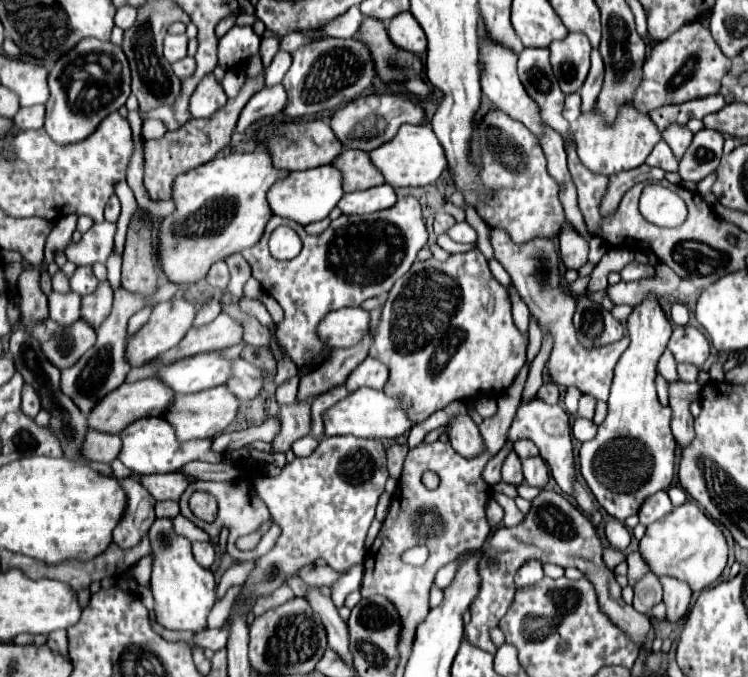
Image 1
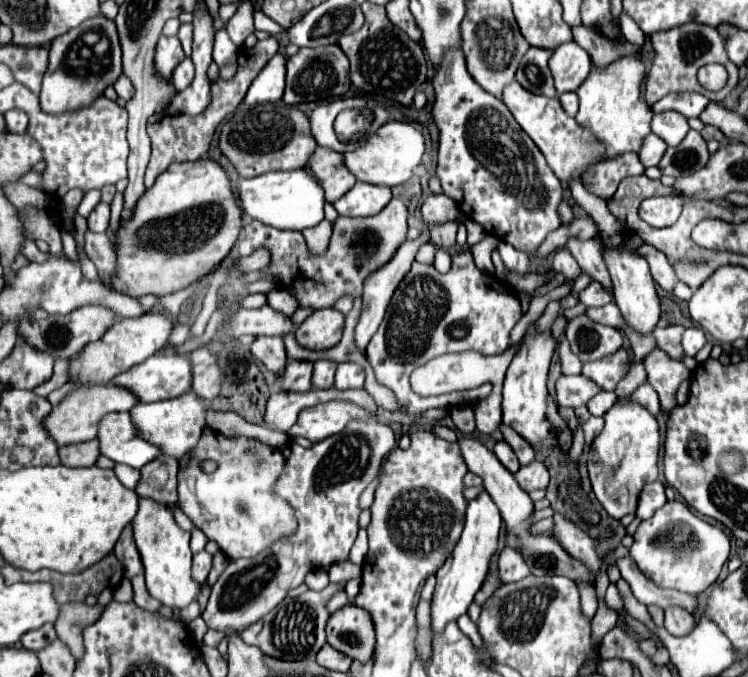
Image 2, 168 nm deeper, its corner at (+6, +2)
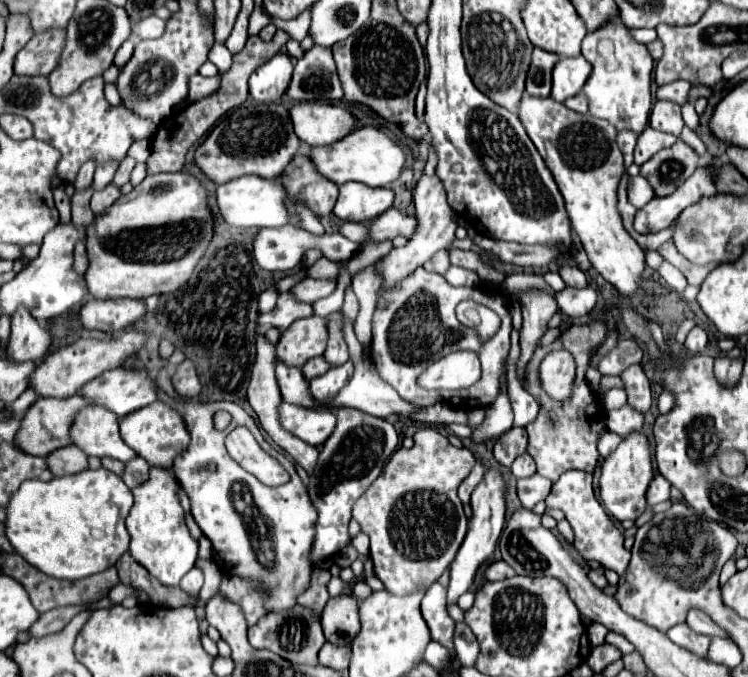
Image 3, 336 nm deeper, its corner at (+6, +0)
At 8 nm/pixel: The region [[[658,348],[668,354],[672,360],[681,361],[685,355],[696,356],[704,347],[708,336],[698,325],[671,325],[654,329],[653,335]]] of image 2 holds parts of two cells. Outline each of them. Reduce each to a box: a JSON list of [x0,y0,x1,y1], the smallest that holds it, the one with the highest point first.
[[681,324,708,357],[652,325,685,361]]

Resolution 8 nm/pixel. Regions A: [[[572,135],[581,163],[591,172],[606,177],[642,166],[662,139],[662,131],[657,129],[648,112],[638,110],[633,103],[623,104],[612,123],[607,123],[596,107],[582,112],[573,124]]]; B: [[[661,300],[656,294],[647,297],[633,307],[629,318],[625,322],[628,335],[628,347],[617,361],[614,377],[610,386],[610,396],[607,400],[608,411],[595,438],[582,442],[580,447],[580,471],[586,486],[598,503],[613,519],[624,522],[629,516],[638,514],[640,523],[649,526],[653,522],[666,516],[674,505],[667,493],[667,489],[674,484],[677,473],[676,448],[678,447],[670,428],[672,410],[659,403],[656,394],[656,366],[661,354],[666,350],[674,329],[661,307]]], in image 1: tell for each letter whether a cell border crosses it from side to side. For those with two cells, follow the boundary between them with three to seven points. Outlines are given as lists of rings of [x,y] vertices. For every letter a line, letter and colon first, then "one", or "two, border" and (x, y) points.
A: one
B: two, border (666, 491), (660, 489), (652, 493), (640, 505), (638, 513)

